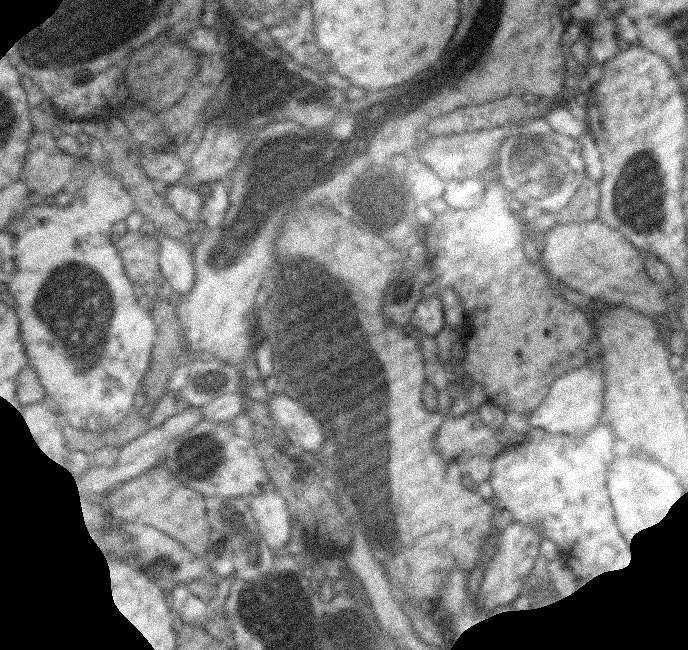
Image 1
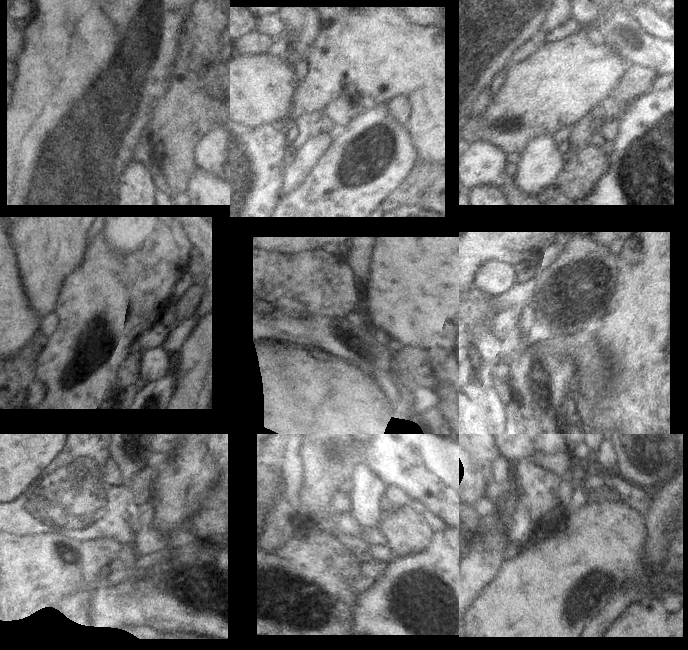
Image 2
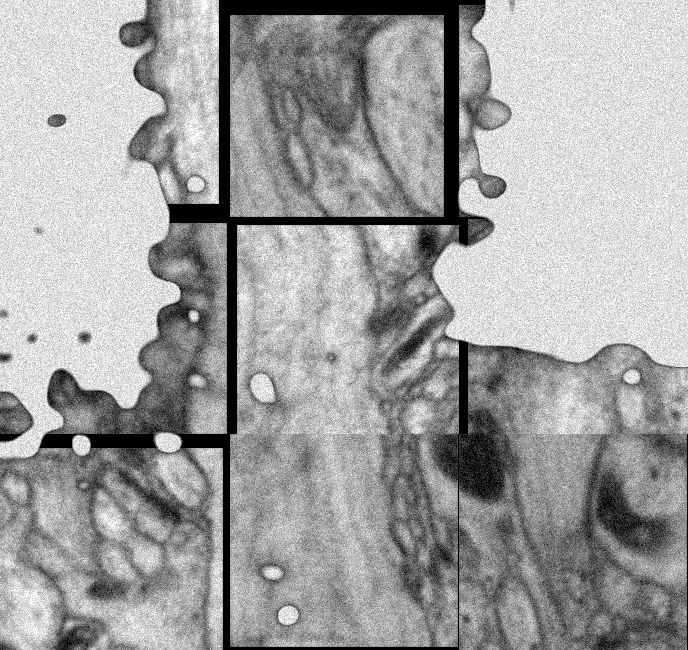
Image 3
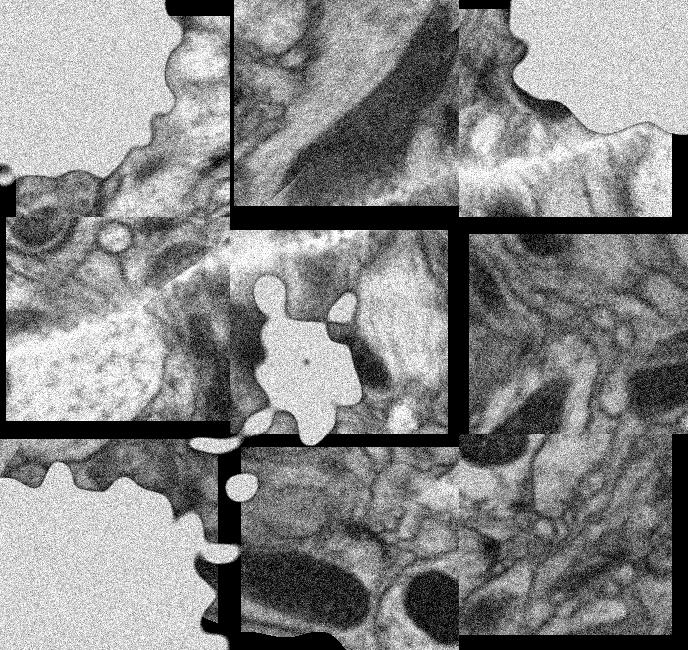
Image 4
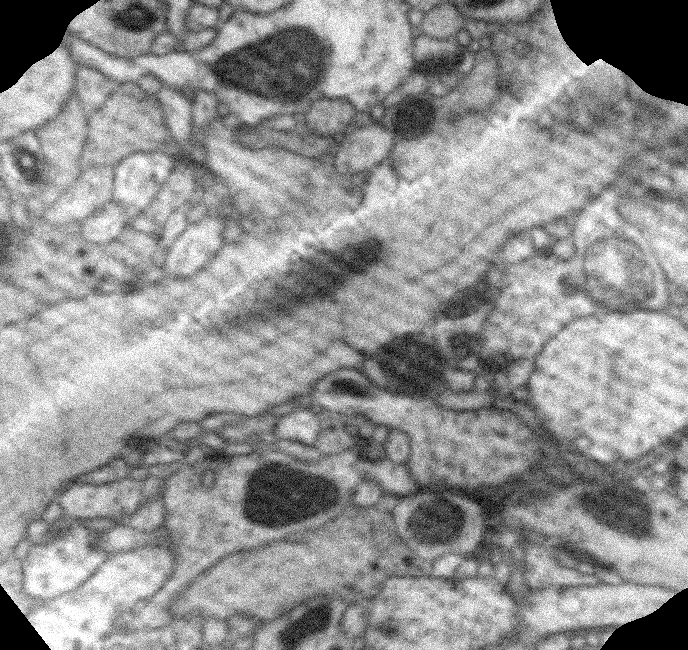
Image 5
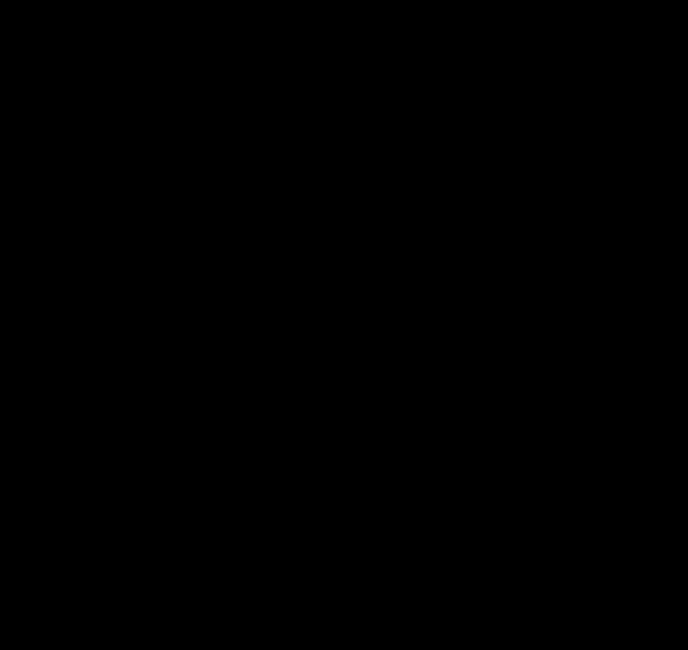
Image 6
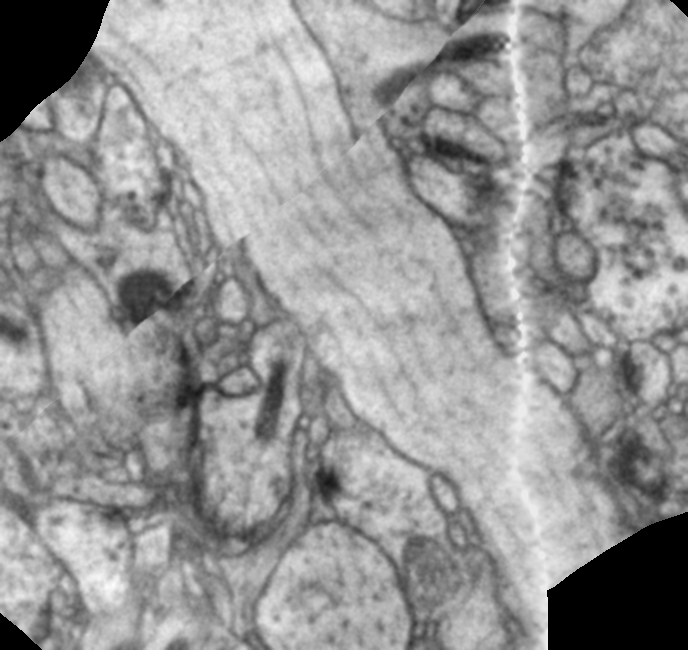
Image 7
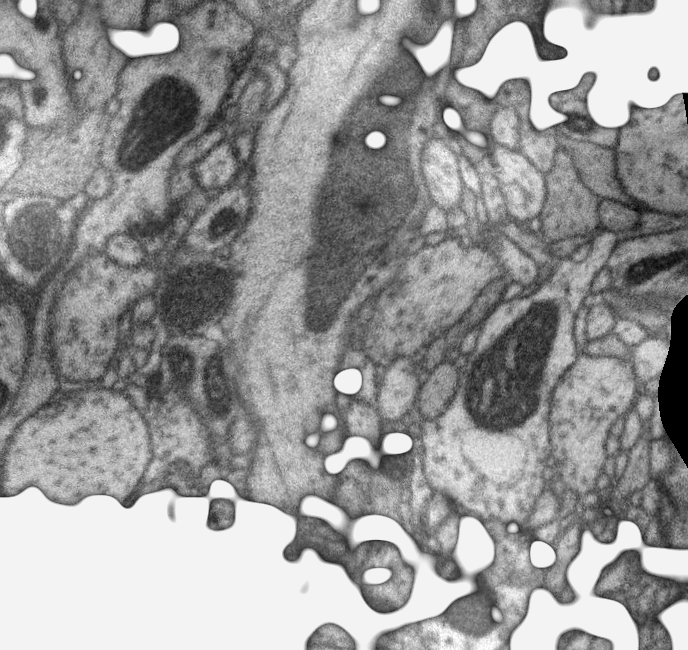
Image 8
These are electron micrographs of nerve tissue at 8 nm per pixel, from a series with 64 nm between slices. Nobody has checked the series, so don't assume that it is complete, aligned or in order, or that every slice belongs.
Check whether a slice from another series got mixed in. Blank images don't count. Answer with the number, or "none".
none

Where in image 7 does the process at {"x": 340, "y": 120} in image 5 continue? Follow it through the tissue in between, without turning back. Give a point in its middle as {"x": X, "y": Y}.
{"x": 577, "y": 256}

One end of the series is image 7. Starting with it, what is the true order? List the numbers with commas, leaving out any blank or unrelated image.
7, 3, 5, 8, 2, 4, 1

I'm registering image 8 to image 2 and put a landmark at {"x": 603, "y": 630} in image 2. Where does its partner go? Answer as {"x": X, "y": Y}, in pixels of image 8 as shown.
{"x": 13, "y": 431}

